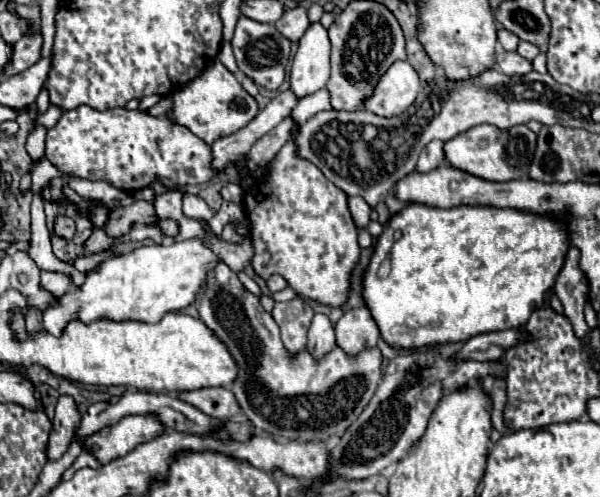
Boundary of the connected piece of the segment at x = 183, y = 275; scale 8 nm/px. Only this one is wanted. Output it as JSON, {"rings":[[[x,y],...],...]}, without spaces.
{"rings":[[[199,238],[175,242],[171,246],[141,246],[129,254],[103,260],[99,270],[87,274],[87,282],[81,288],[63,294],[57,306],[43,312],[41,324],[53,336],[61,336],[61,330],[71,318],[85,324],[97,318],[159,322],[167,312],[179,312],[193,304],[197,292],[207,282],[209,270],[215,270],[219,262],[219,254]]]}

